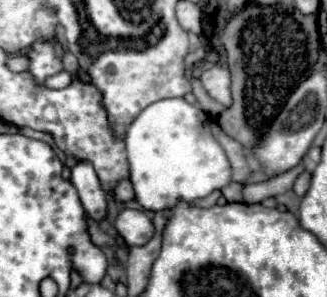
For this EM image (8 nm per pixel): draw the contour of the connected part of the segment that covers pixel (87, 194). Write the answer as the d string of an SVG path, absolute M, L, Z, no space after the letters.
M77 161L77 165L71 169L71 183L77 189L81 205L87 211L87 215L95 221L103 219L107 213L105 191L89 161Z

